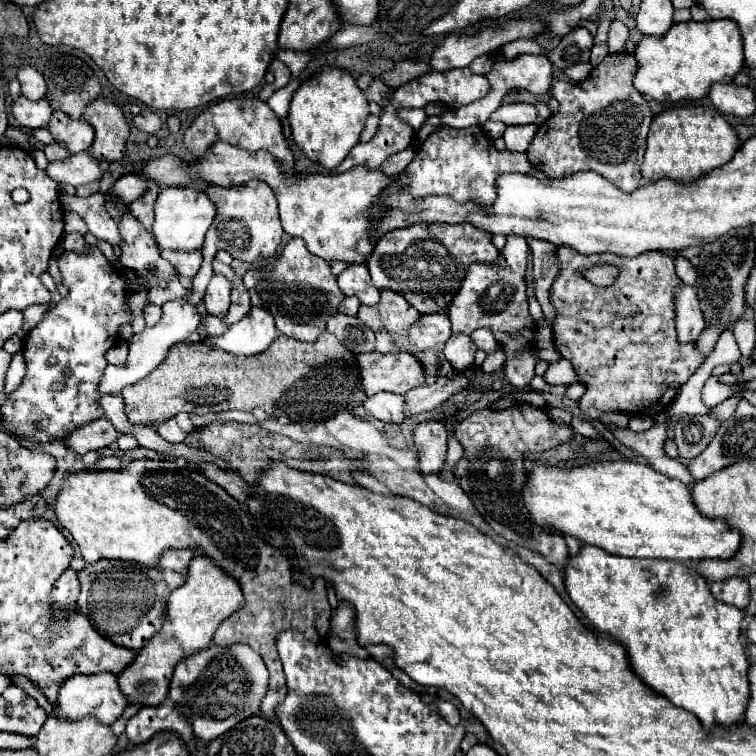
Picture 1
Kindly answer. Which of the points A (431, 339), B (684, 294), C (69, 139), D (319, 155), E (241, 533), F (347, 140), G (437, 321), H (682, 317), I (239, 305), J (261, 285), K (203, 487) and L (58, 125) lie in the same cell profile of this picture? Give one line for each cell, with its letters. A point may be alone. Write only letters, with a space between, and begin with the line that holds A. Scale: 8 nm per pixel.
A G
B H
C L
D F
E K
I
J

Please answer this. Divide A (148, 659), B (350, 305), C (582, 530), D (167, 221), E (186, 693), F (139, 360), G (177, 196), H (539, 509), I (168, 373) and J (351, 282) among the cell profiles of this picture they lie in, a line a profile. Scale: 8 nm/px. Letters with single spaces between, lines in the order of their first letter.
A
B
C H
D G
E
F
I
J

